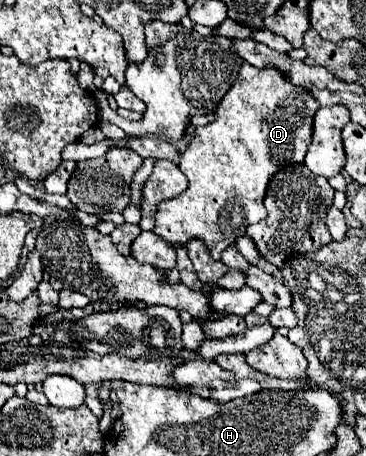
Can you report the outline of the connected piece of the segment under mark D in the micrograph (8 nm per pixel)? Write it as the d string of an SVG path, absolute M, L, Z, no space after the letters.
M245 63L239 69L239 79L233 87L225 93L219 107L215 109L215 119L205 125L197 127L195 135L181 155L179 169L189 181L189 187L183 195L163 201L155 213L155 227L153 231L169 241L171 245L187 243L191 237L203 239L211 251L211 257L219 261L221 251L231 245L245 229L253 223L259 223L267 217L263 197L267 195L267 185L271 177L283 169L283 165L301 165L311 145L313 137L313 117L319 109L319 101L311 97L311 93L299 89L299 85L291 85L287 77L275 67L255 69L253 65Z

